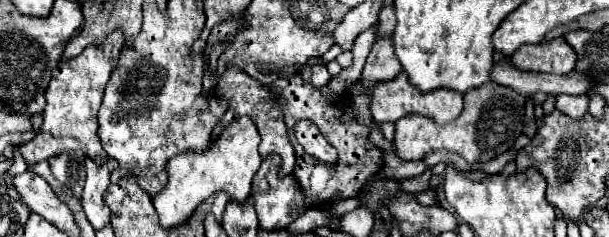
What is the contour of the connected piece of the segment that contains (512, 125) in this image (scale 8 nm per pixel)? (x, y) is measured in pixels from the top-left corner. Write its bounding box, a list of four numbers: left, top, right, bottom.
[393,82,525,164]

